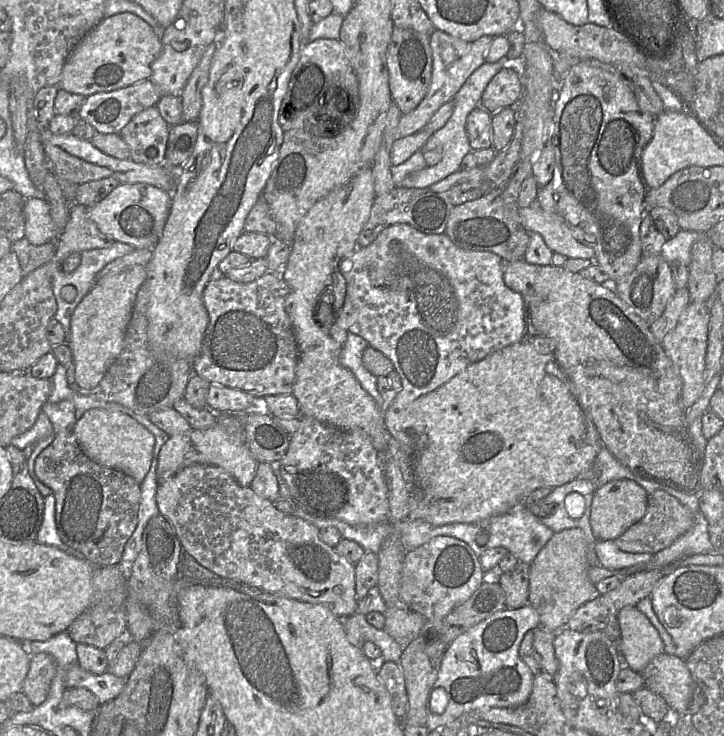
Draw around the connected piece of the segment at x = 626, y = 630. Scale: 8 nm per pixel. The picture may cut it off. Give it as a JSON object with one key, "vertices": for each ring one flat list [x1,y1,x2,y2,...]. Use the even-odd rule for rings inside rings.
{"vertices":[[636,606,618,612,620,638,617,643,623,665,642,673,659,654,664,653,663,641,645,614]]}

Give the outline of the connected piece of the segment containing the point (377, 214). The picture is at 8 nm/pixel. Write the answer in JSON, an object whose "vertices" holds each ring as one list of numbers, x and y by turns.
{"vertices":[[478,165,469,170,460,169,427,188,405,188,395,185,390,192,377,196,369,219,359,234,357,247,370,245,384,229,395,224,407,224,425,234,444,233,450,213,454,208,454,198,482,184,484,167]]}

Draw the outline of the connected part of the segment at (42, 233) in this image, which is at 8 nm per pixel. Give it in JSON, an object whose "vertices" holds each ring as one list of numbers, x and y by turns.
{"vertices":[[26,198,23,212,25,216,25,238,33,245,55,241,60,233,50,214,45,199]]}

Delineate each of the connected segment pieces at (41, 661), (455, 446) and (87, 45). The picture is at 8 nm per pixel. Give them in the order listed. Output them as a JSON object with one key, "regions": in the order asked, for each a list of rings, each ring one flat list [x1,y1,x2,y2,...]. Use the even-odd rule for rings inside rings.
{"regions":[[[48,653,31,655,22,691,34,706,38,706,46,700,56,671,57,662,52,655]],[[526,337,519,343,496,351,486,358,467,366,466,369,434,391,419,397,405,411,403,430,412,439,408,519,426,521,433,526,452,523,479,523,521,507,520,503,534,490,562,486,590,471,603,446,597,429,580,404,572,382,555,359,553,342,545,337]],[[129,12,103,18,73,48,62,69,58,88,88,97,124,88,152,75,152,63,162,50,161,38,143,19]]]}

